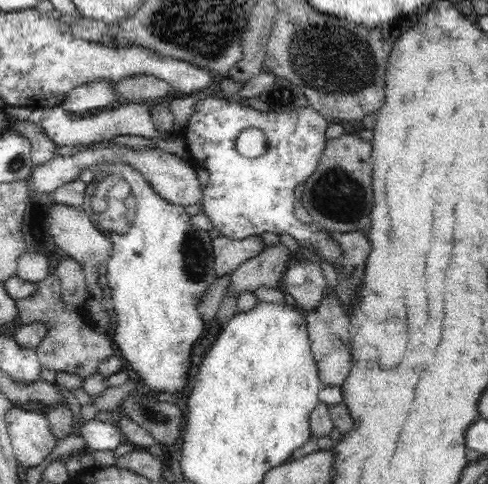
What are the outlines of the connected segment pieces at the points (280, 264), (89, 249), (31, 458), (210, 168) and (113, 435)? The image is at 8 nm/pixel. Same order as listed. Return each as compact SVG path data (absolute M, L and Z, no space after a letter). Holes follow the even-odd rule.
M280 243L277 247L265 246L264 252L260 255L253 257L242 264L242 266L236 268L234 272L229 276L229 285L224 295L224 300L220 306L220 310L216 316L217 323L219 326L219 332L221 331L231 318L234 318L238 314L238 298L242 294L254 294L256 295L256 290L260 286L265 286L266 288L279 289L281 281L283 280L283 274L287 269L288 263L293 258L286 251L284 246Z
M53 204L52 210L49 211L51 218L49 233L51 237L58 248L62 248L66 255L74 258L82 266L92 297L98 302L104 302L106 298L101 288L97 285L98 274L96 270L100 263L103 260L108 260L108 256L110 256L110 241L92 224L92 220L84 213L82 208L66 206L66 204Z
M13 406L4 420L18 465L37 467L52 454L57 440L50 434L46 415Z
M210 97L199 102L193 118L186 126L184 136L187 144L188 153L192 161L196 162L202 169L207 170L209 181L204 188L204 198L201 202L201 210L209 216L213 222L214 228L221 232L222 236L232 240L246 240L252 236L261 236L262 234L276 234L276 236L290 236L296 240L300 252L310 250L318 256L322 262L332 266L336 272L339 282L348 280L351 273L344 273L342 247L336 241L335 235L314 224L305 224L300 221L294 213L294 188L298 183L303 183L307 176L316 168L323 144L324 130L330 122L326 121L322 115L315 112L311 107L298 111L289 111L286 114L260 114L252 108L246 106L237 99L224 100L218 97ZM248 128L258 128L264 132L267 138L268 152L258 158L244 158L235 147L238 134Z
M90 419L80 425L80 434L85 442L85 450L94 451L114 451L120 444L119 428L114 427L110 421L100 421Z

